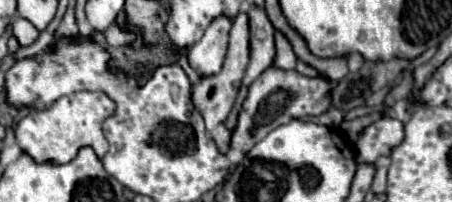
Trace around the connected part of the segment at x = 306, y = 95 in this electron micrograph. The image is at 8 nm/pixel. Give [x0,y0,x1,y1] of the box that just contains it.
[240,69,334,143]

